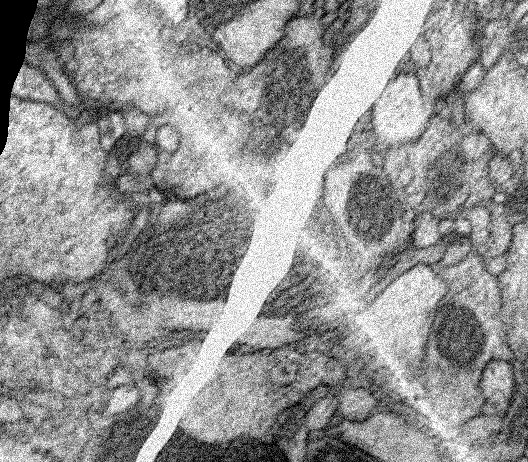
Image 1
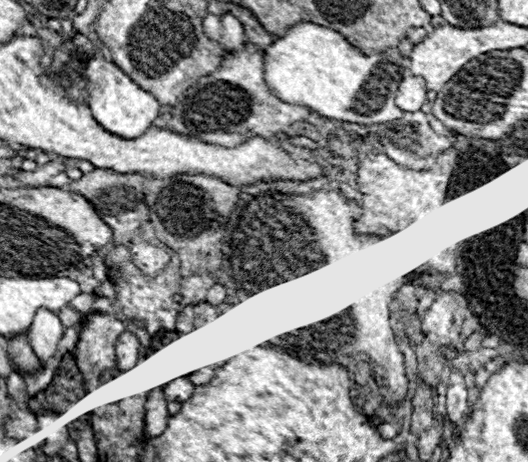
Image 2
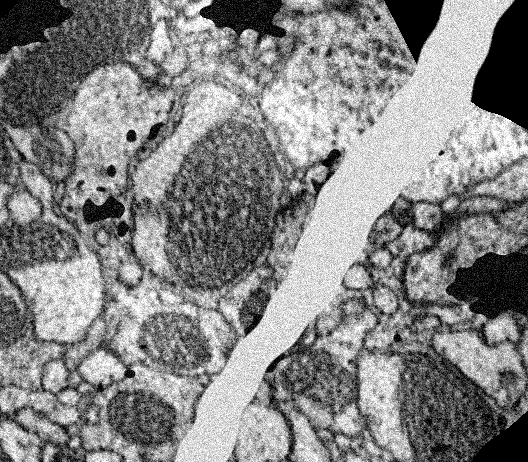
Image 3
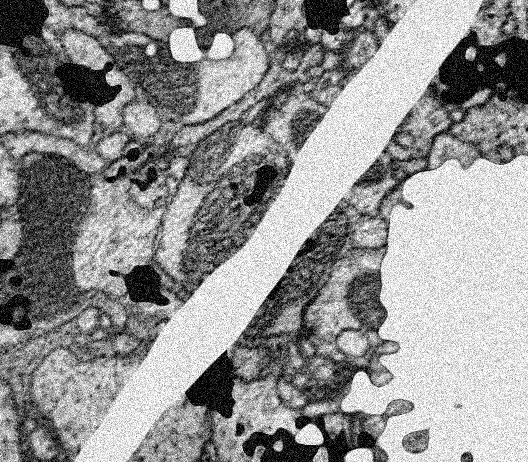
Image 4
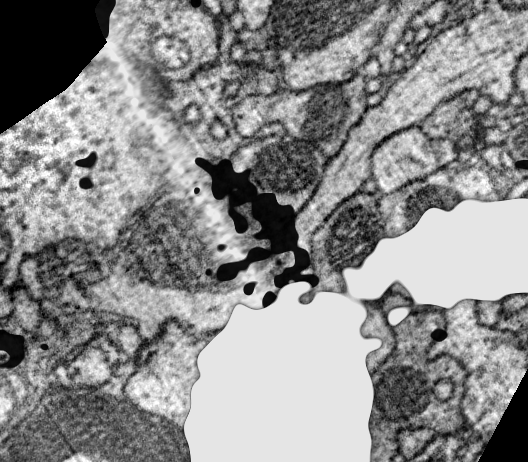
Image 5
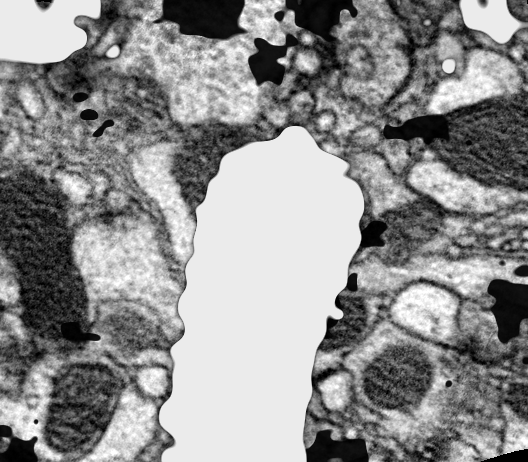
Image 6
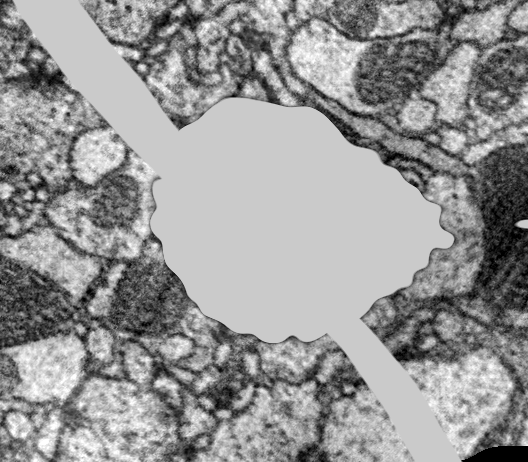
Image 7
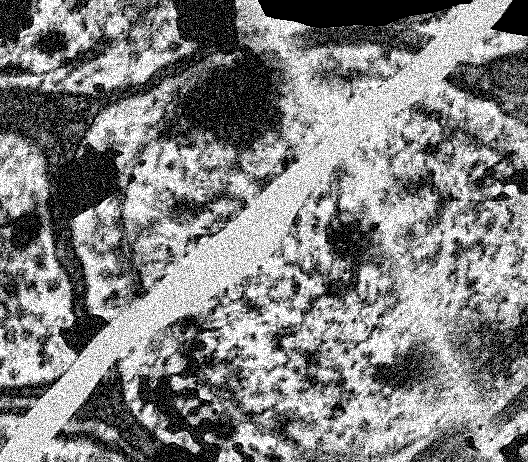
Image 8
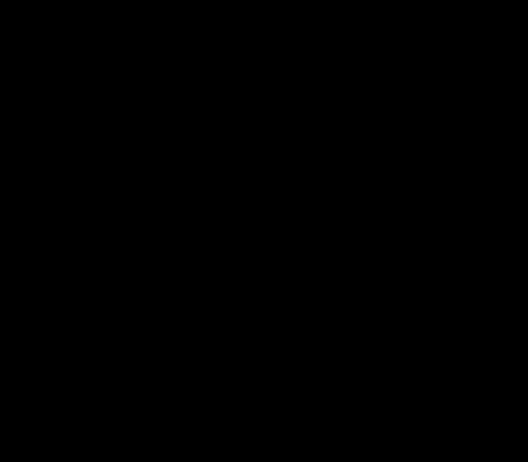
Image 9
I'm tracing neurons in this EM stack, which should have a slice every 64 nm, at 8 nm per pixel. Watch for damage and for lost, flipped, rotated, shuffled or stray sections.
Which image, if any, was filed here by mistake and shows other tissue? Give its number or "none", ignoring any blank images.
8

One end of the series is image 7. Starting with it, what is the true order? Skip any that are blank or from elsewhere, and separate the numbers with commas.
7, 4, 1, 3, 6, 5, 2

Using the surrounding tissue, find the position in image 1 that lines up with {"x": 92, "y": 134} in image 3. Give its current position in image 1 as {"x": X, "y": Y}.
{"x": 253, "y": 399}

